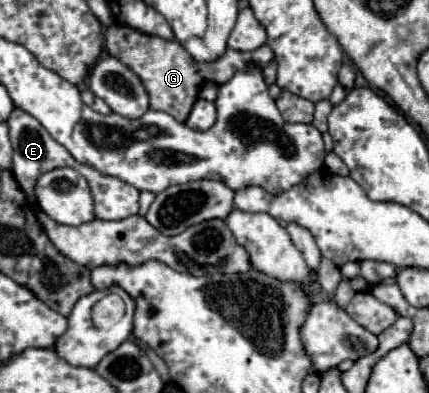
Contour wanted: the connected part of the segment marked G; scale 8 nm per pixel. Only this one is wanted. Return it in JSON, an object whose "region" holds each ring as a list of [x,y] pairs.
{"region":[[[111,24],[105,30],[105,48],[111,56],[119,58],[141,78],[143,86],[147,88],[149,104],[153,110],[163,110],[181,122],[189,118],[193,104],[199,98],[199,90],[205,82],[225,84],[237,70],[245,68],[247,62],[265,66],[267,62],[273,60],[273,50],[265,44],[253,52],[239,52],[227,48],[215,62],[195,62],[177,40],[163,40],[159,36],[141,34],[125,24]]]}

